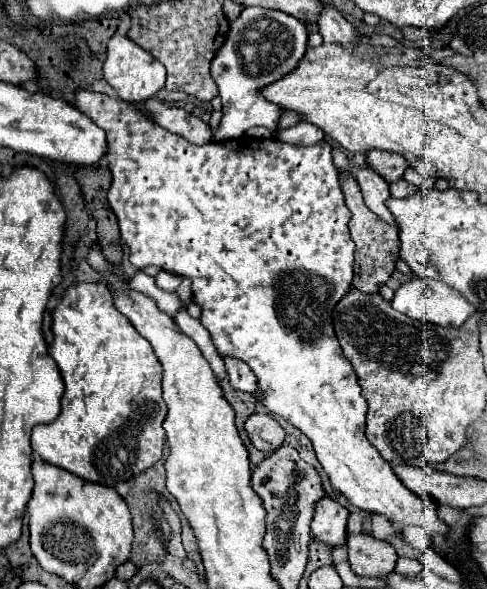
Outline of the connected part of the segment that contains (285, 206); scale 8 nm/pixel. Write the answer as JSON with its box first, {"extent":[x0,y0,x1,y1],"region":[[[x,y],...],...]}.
{"extent":[74,90,460,556],"region":[[[78,90],[74,106],[80,112],[84,112],[86,116],[90,116],[92,122],[106,132],[106,138],[108,138],[108,156],[106,158],[110,160],[110,170],[112,170],[112,178],[114,178],[112,186],[108,190],[108,202],[118,218],[122,240],[130,248],[130,262],[138,270],[144,270],[146,266],[158,266],[166,272],[172,272],[178,276],[188,276],[192,280],[194,302],[202,310],[200,322],[210,332],[210,338],[212,338],[218,354],[222,358],[226,358],[226,356],[238,358],[250,366],[250,370],[258,378],[258,388],[260,388],[258,400],[270,412],[282,416],[286,422],[296,426],[312,442],[316,458],[322,464],[324,472],[328,474],[330,484],[338,492],[342,492],[350,500],[350,504],[354,504],[356,508],[360,508],[364,512],[386,516],[396,534],[402,534],[404,528],[408,528],[410,524],[420,526],[426,532],[426,536],[430,538],[430,542],[434,542],[434,538],[440,538],[440,546],[438,546],[440,554],[458,556],[460,550],[458,550],[456,542],[448,540],[448,526],[440,520],[436,504],[430,500],[422,500],[422,496],[414,496],[414,492],[410,492],[398,480],[398,476],[394,474],[390,464],[386,460],[382,460],[378,450],[364,436],[364,424],[366,424],[364,420],[366,420],[368,404],[362,398],[362,392],[358,386],[358,376],[356,376],[352,364],[342,354],[340,344],[334,336],[334,328],[332,328],[332,310],[334,310],[336,302],[350,290],[352,264],[354,264],[354,242],[350,240],[350,228],[348,228],[350,210],[346,208],[346,198],[344,198],[342,182],[340,182],[340,170],[336,168],[334,158],[332,158],[332,146],[326,140],[322,140],[322,144],[314,144],[314,146],[294,146],[294,144],[280,142],[278,138],[252,140],[248,136],[244,140],[242,138],[228,140],[228,144],[226,142],[210,142],[210,144],[196,146],[196,144],[190,144],[180,134],[168,132],[166,128],[158,126],[152,118],[146,118],[132,104],[126,104],[124,100],[118,100],[118,98],[110,98],[108,94],[100,94],[100,92],[92,92],[92,90]]]}

